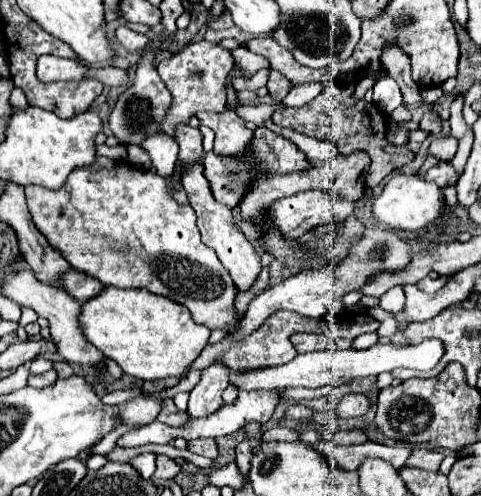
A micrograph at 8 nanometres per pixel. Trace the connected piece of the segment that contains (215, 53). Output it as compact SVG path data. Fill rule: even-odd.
M199 41L191 43L185 47L181 53L165 59L159 63L157 71L165 87L171 91L171 107L167 109L167 115L161 130L175 138L175 125L188 124L189 119L199 111L199 109L209 109L209 111L225 111L227 105L227 95L225 95L225 77L233 69L235 61L231 57L231 51L223 49L219 43L211 41ZM191 71L203 71L201 77L191 75Z

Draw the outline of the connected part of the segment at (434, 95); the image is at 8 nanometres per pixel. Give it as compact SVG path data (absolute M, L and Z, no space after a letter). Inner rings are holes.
M439 85L437 87L421 87L421 99L425 103L437 103L441 99L441 95L443 95L443 91Z

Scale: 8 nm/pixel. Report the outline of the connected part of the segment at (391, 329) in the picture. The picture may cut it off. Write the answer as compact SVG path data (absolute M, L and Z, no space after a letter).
M380 307L369 308L367 309L367 313L369 313L371 317L382 321L379 329L377 330L379 337L391 337L400 331L400 326L394 320L391 313L384 311Z

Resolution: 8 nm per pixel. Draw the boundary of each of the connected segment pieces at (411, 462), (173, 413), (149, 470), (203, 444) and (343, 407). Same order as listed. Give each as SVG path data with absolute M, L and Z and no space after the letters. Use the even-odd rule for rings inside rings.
M413 449L407 463L403 467L419 467L427 471L439 471L439 465L443 461L443 453L431 451L431 449Z
M165 401L163 411L161 411L161 415L157 419L161 423L165 423L165 425L171 425L171 427L185 427L187 421L189 421L189 415L183 413L183 411L179 411L173 401Z
M145 453L145 455L139 455L131 461L133 467L139 469L141 477L143 479L151 479L151 475L155 473L155 455L153 453Z
M195 439L195 441L187 441L187 449L195 455L203 455L209 459L217 457L217 445L213 439Z
M347 395L345 399L341 399L337 413L341 417L361 417L369 411L369 399L365 395Z

